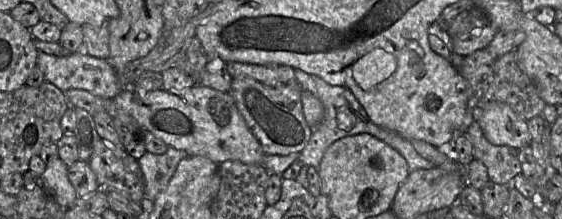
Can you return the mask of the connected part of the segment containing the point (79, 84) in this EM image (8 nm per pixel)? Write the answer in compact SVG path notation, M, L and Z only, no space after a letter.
M84 41L78 53L68 53L63 56L53 56L38 52L37 66L42 70L45 81L54 84L61 91L82 89L102 98L114 98L122 90L135 89L133 84L122 84L117 77L116 70L106 59L99 59L86 52Z

